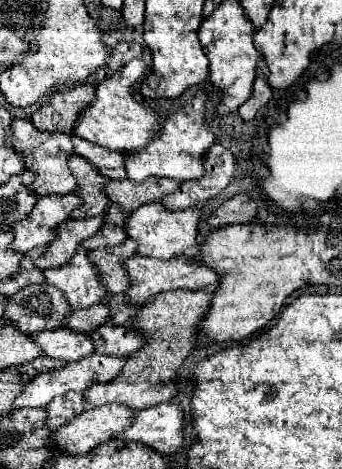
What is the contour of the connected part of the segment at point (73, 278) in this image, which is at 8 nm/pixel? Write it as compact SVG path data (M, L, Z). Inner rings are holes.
M80 249L62 269L46 269L46 281L56 285L74 309L96 305L106 297L98 269L90 261L90 251Z

